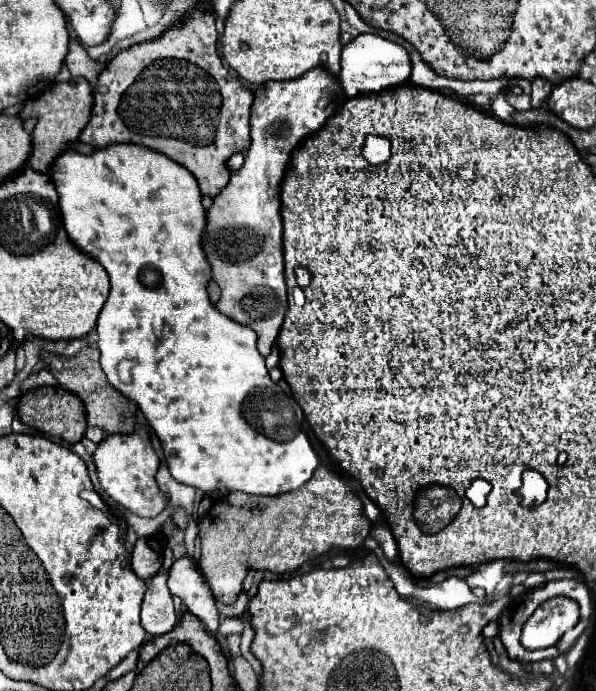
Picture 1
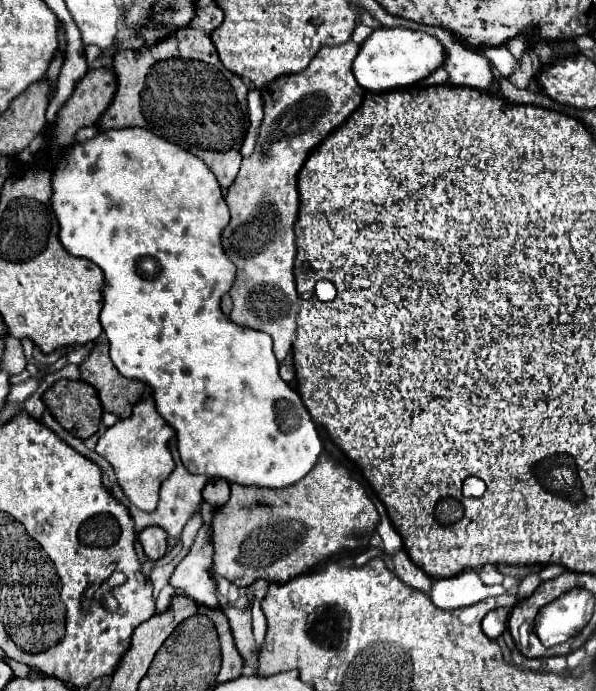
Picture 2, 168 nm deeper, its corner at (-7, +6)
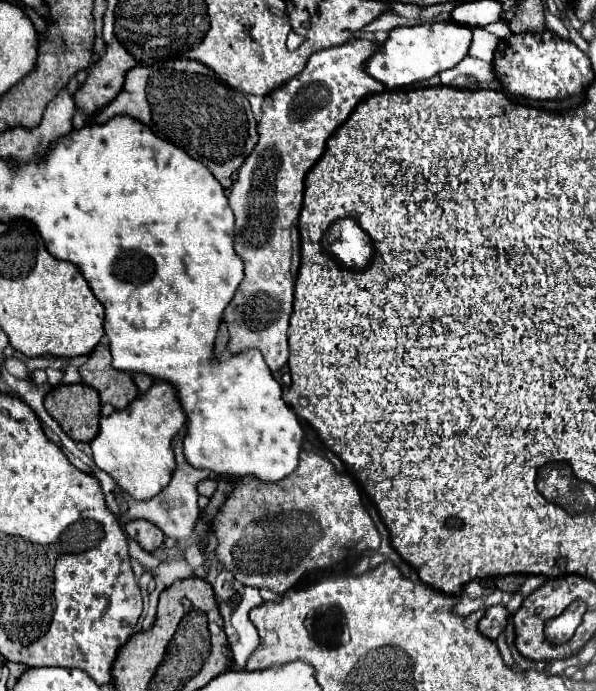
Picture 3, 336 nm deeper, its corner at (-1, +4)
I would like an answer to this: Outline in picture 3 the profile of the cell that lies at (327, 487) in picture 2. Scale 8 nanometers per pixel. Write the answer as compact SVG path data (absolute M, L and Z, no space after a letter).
M309 450L299 454L299 468L279 482L265 482L255 476L239 478L233 494L219 508L213 530L217 536L215 552L219 562L245 586L269 588L277 594L291 590L305 574L345 560L353 550L369 552L379 548L379 532L363 508L361 492L353 476L339 474L327 458Z

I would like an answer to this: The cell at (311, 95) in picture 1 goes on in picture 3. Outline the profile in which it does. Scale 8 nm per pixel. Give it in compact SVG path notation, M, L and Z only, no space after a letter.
M349 40L341 46L333 46L327 50L315 52L305 70L289 80L283 88L267 94L263 100L263 118L257 126L259 142L251 156L241 166L237 180L231 188L229 204L235 212L235 250L245 262L245 278L239 284L231 304L225 308L223 320L229 328L229 350L233 354L257 348L269 370L277 372L289 358L287 346L287 328L289 328L289 314L293 310L295 278L289 272L293 246L291 246L291 226L299 218L299 210L303 206L303 190L305 190L305 176L311 166L321 158L325 150L327 138L349 118L355 106L369 94L383 92L385 86L379 80L371 78L365 72L367 60L379 50L375 42L369 40Z

